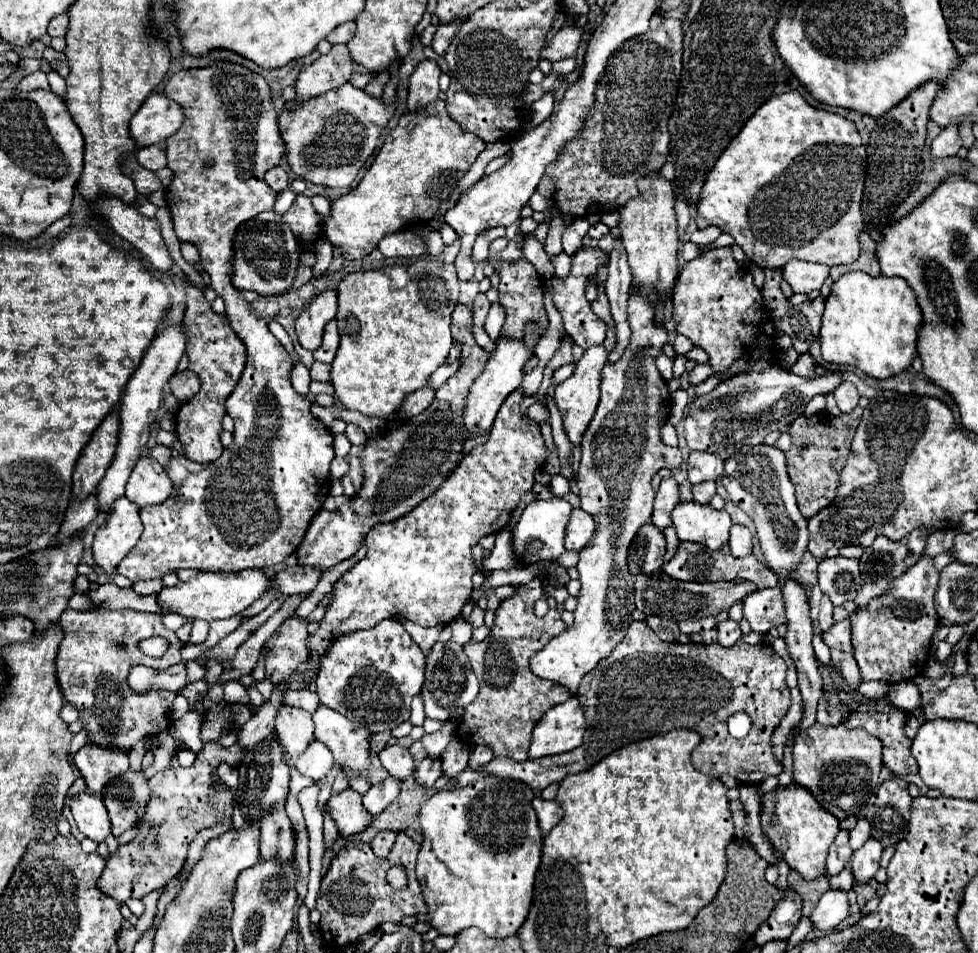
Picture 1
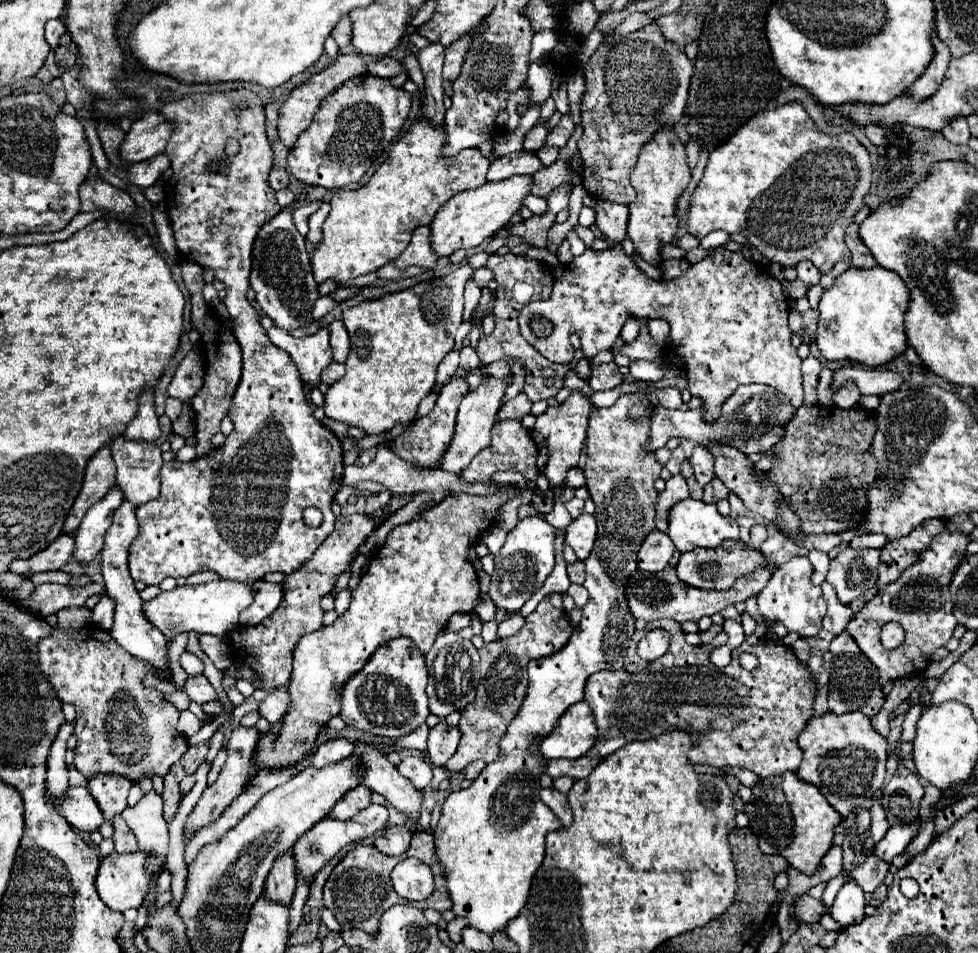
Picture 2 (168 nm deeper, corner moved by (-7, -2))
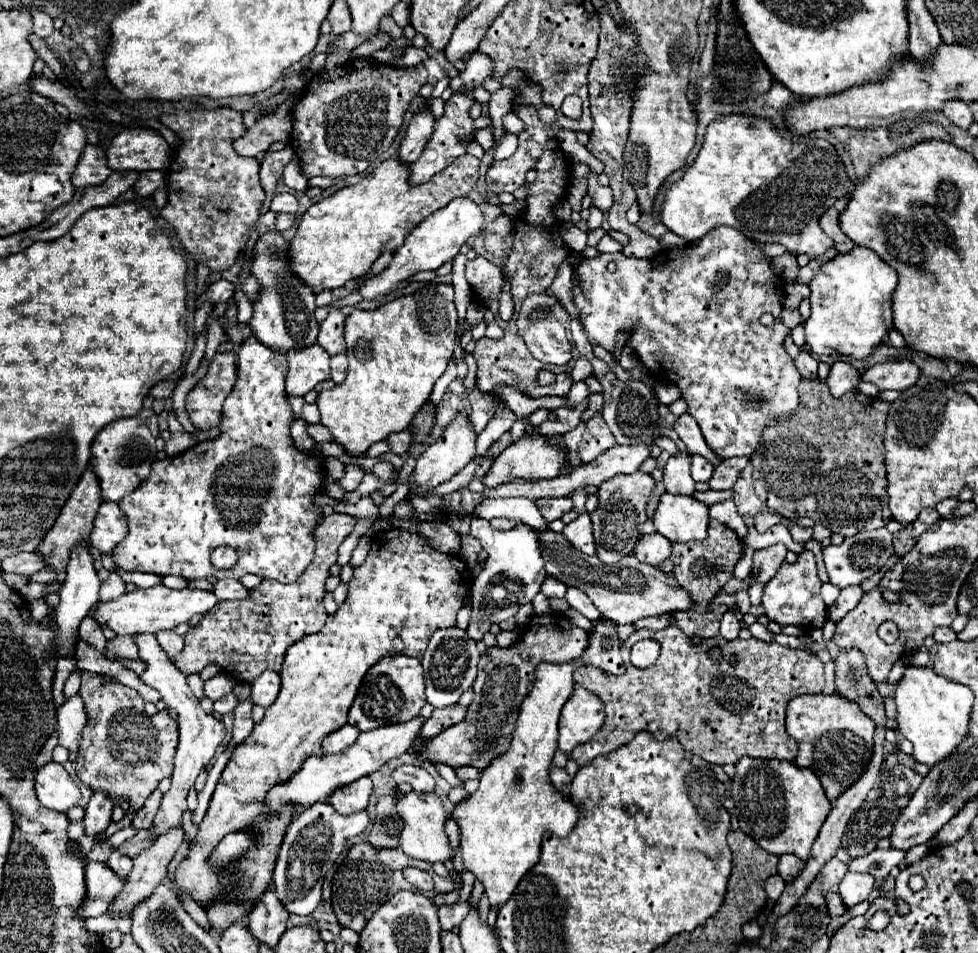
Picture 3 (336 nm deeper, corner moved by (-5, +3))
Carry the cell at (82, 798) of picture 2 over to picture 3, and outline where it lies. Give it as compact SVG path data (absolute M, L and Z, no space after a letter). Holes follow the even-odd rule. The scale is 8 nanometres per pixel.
M54 761L38 769L34 787L36 787L36 795L40 803L60 813L76 807L76 803L80 801L80 789L76 787L68 771Z

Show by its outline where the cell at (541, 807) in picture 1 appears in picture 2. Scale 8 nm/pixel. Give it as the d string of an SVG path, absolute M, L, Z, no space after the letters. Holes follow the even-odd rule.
M546 788L546 790L540 792L540 798L556 814L556 818L562 824L572 824L572 810L568 806L566 794L560 794L560 792L554 792L552 788Z

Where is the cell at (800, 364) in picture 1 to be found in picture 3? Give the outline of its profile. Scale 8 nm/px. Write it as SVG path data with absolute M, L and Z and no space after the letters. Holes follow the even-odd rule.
M800 351L800 355L794 359L800 375L804 379L816 379L816 371L818 371L818 359L812 355L812 353L806 353L806 351Z

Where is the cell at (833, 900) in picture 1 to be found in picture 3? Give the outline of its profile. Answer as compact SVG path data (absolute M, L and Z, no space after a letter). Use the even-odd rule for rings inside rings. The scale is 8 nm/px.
M846 873L840 883L840 897L848 907L854 907L860 901L866 901L874 889L876 879L870 873Z

